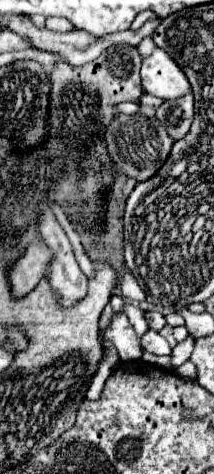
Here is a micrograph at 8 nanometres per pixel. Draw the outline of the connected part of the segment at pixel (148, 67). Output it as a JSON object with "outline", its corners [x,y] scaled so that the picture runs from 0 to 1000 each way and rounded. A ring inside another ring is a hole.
{"outline":[[[729,101],[701,118],[664,122],[654,160],[673,194],[757,211],[813,211],[888,194],[888,177],[860,152],[748,101]]]}

